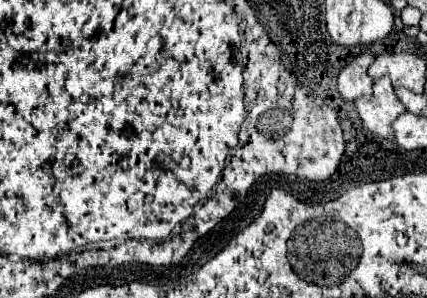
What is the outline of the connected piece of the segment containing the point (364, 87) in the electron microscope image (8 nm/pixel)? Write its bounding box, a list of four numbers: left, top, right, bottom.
[338,53,374,103]

